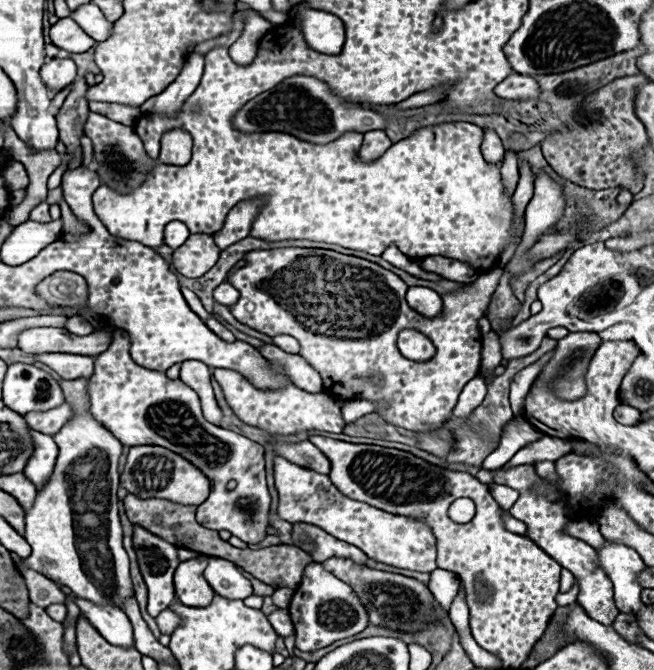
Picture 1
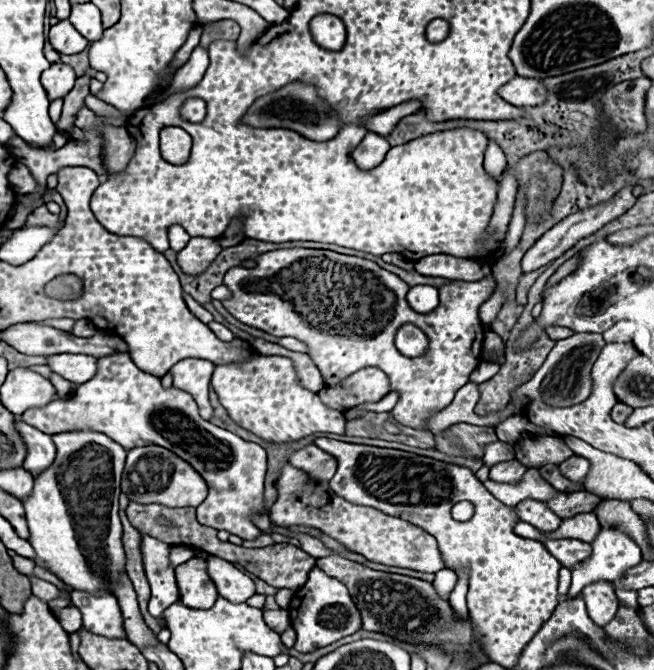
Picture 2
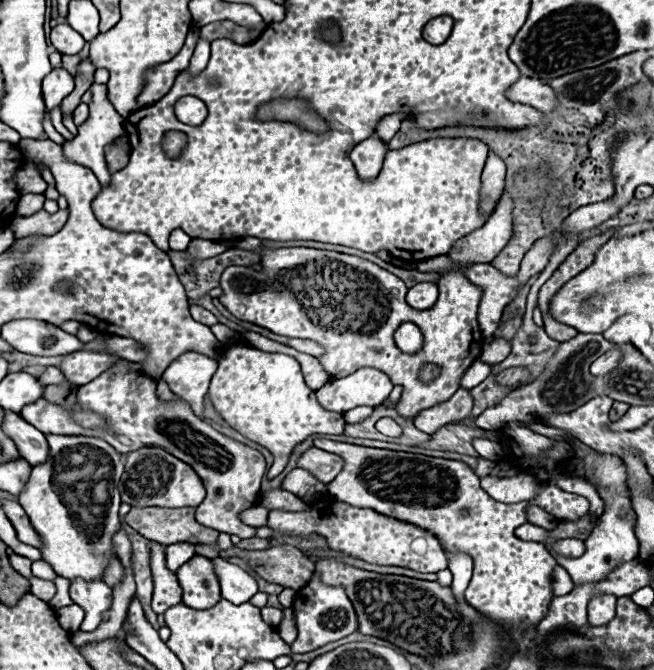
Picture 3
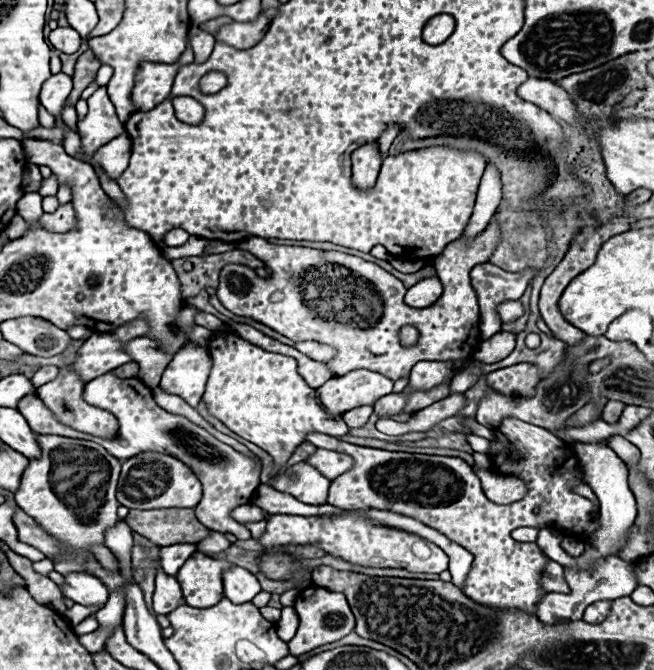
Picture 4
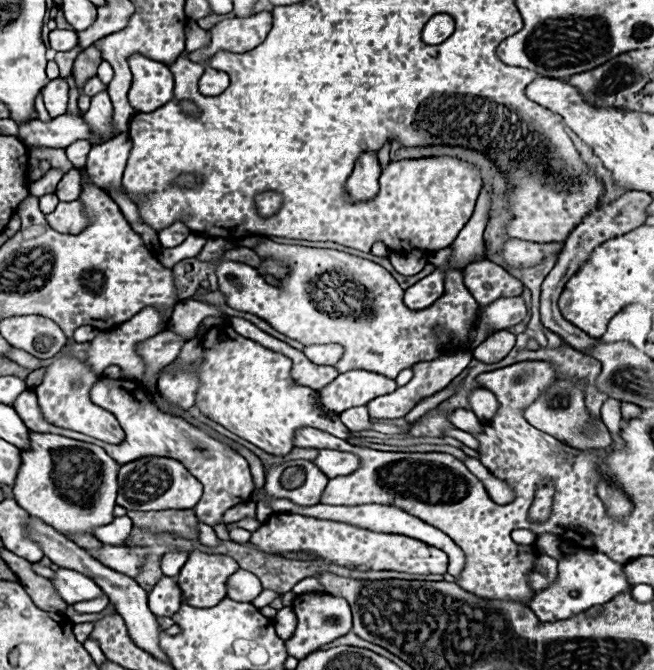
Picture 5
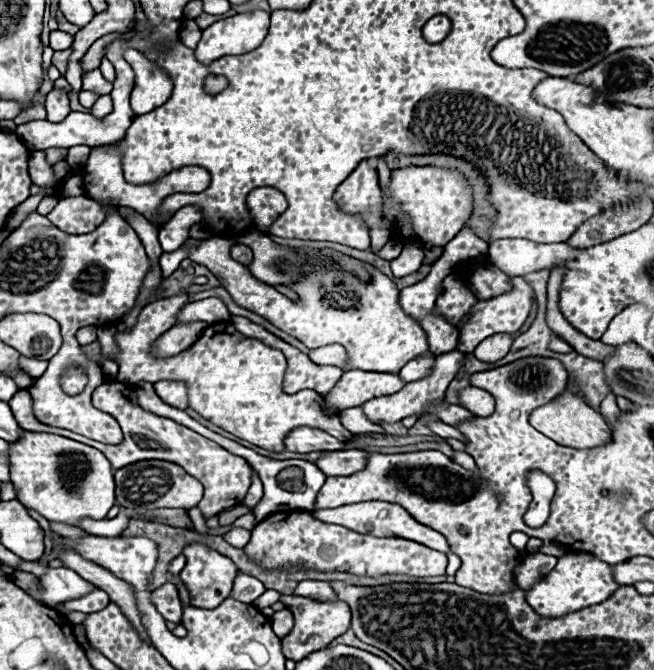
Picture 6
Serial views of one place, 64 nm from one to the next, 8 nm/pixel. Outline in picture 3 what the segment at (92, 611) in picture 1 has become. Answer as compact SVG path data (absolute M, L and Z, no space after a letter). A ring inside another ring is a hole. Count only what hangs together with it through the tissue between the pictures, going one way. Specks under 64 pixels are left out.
M72 580L70 584L70 598L74 604L86 610L86 618L80 626L82 632L92 632L100 624L100 614L106 612L112 604L112 590L104 582L86 582L86 580Z

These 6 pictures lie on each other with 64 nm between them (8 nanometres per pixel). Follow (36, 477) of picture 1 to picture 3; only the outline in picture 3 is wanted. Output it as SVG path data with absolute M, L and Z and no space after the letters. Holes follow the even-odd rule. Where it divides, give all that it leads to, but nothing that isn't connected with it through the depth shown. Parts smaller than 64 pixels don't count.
M4 410L2 432L16 444L22 458L26 458L32 466L42 464L48 458L48 444L46 436L34 426L30 426L18 412Z

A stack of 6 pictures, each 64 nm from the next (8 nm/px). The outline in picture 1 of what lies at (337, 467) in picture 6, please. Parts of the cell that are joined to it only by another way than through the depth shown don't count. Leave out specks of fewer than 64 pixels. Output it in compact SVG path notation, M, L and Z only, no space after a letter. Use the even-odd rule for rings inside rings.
M300 442L300 444L278 444L278 454L286 460L306 466L320 474L330 474L330 460L312 444L312 442Z

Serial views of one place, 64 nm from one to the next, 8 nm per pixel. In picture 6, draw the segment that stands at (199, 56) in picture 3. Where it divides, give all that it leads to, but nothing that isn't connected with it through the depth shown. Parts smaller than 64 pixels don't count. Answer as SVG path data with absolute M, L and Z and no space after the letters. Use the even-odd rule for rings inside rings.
M184 20L182 28L180 28L180 40L182 44L186 44L188 48L196 48L196 44L200 42L202 30L196 26L194 20Z

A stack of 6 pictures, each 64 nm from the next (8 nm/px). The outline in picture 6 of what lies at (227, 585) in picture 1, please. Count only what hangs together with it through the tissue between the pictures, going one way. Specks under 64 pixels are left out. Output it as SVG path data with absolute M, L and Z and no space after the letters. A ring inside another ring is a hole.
M238 574L234 580L234 588L232 588L232 598L240 600L244 604L252 604L266 588L262 586L260 580L248 576L248 574Z

